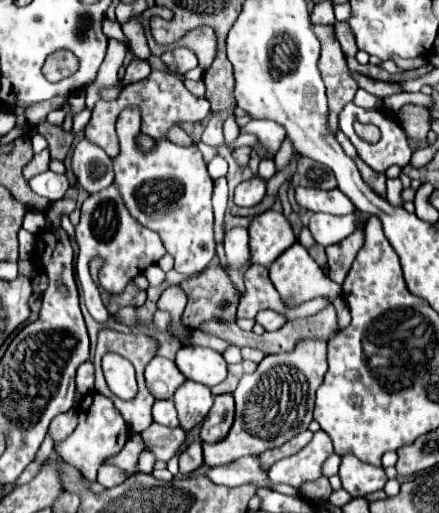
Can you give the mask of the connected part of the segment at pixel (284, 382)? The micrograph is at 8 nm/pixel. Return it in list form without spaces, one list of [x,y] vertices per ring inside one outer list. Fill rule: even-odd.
[[[316,338],[298,340],[292,352],[278,352],[274,356],[266,356],[258,364],[254,374],[246,374],[240,380],[238,388],[232,394],[236,402],[236,416],[228,436],[214,444],[202,444],[204,464],[220,466],[234,462],[242,456],[260,456],[264,450],[282,446],[296,434],[308,430],[308,424],[312,422],[314,396],[324,380],[326,368],[326,340]]]

